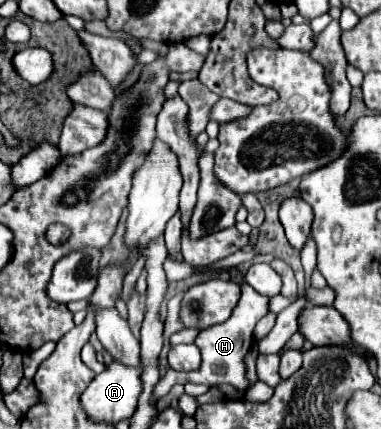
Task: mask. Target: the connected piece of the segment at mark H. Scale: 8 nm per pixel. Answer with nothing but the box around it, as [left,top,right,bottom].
[154,283,268,403]

